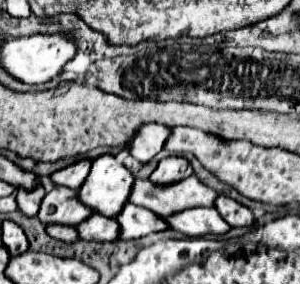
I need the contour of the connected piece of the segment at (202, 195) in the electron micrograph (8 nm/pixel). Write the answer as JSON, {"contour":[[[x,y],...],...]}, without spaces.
{"contour":[[[196,175],[170,185],[156,185],[150,179],[134,179],[128,201],[146,207],[160,217],[168,217],[178,209],[190,207],[214,207],[214,197],[218,193],[198,181]]]}

